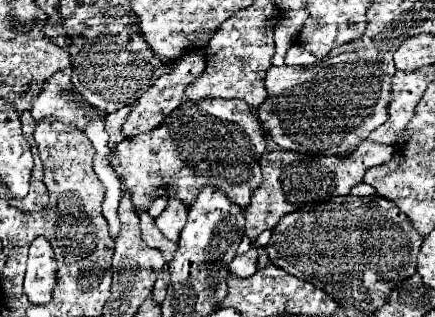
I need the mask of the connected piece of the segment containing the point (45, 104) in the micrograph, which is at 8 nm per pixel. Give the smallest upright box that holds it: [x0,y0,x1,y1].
[30,70,106,132]

